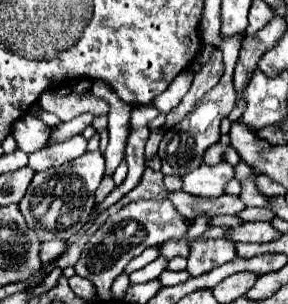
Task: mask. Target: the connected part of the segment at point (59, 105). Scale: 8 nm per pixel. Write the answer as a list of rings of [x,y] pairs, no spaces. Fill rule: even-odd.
[[[48,90],[40,96],[38,106],[56,114],[62,122],[72,120],[82,112],[90,112],[92,116],[106,116],[108,114],[108,102],[104,102],[92,94],[58,96],[54,90]]]

